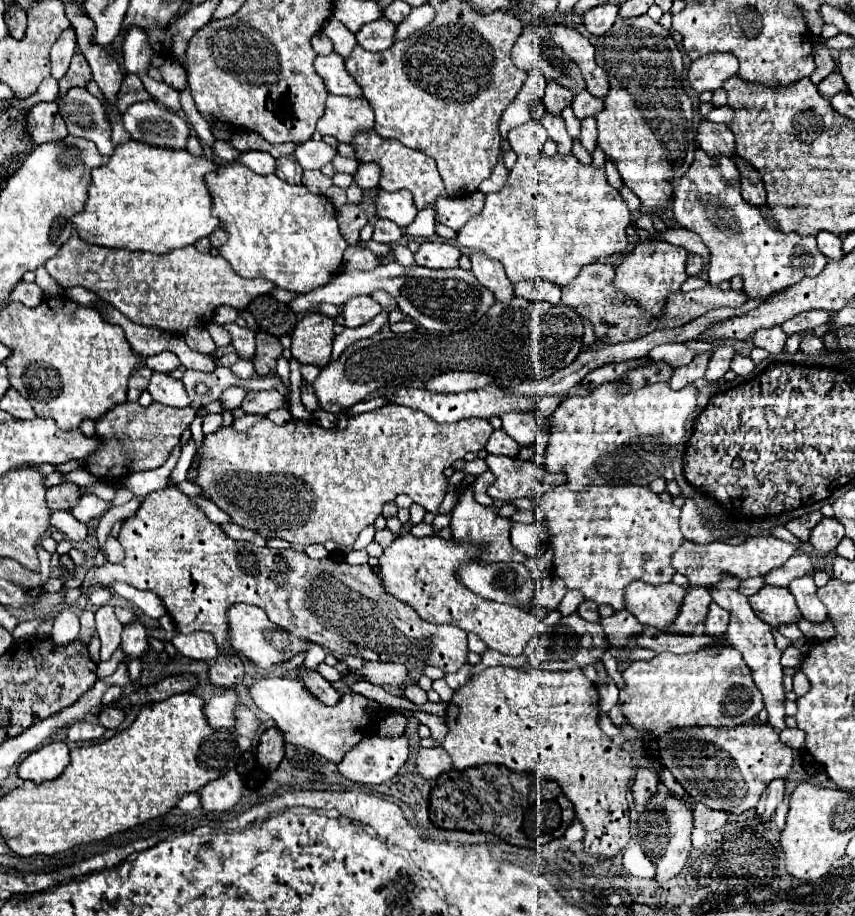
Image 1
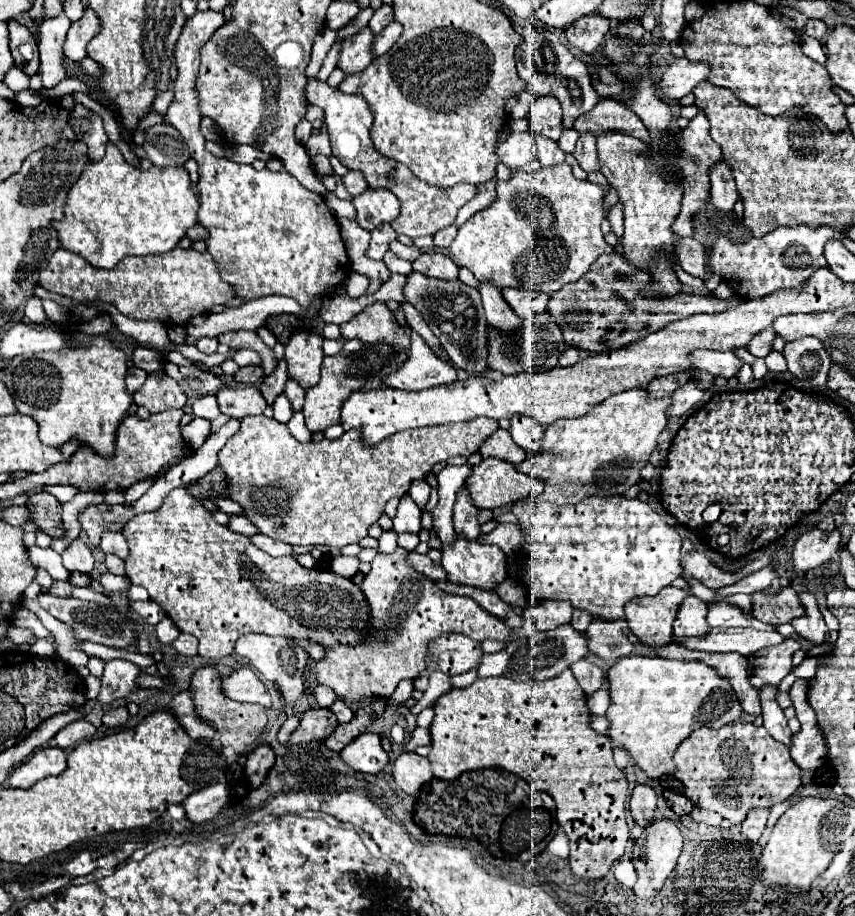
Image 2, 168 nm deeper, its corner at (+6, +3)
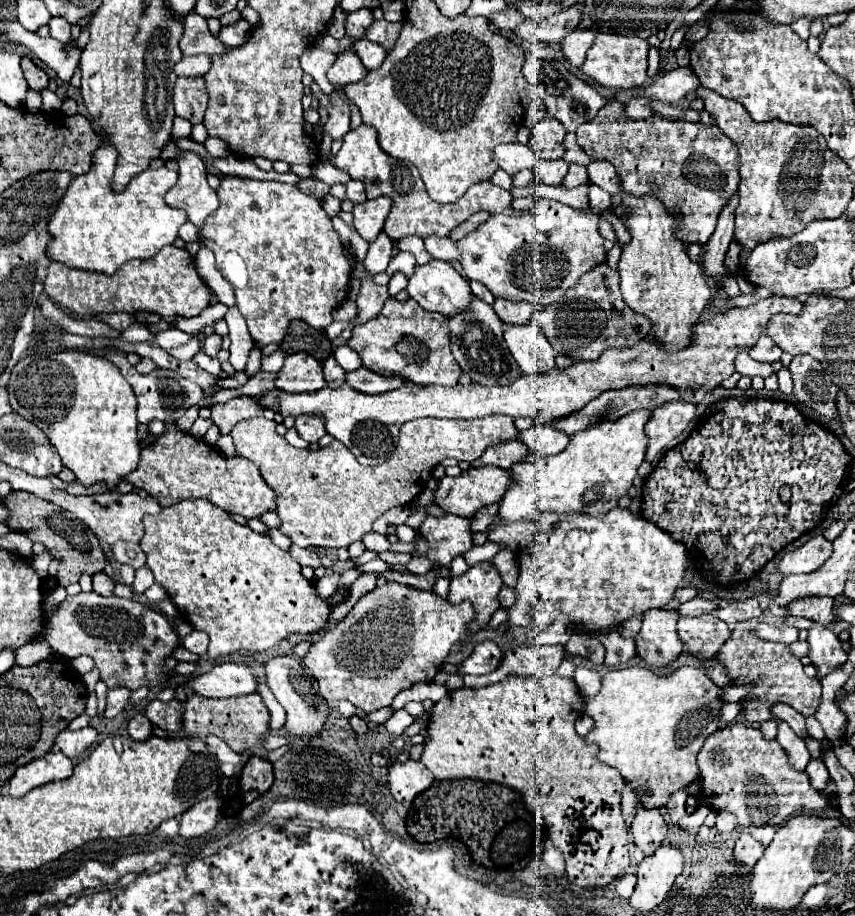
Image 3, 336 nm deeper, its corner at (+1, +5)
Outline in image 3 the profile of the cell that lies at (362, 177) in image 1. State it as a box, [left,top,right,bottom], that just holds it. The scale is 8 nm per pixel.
[347,180,367,202]

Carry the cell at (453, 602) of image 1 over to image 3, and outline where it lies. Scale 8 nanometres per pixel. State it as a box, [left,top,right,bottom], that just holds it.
[303,580,475,714]

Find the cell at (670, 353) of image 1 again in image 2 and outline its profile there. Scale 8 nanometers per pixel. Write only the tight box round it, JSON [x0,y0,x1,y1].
[692,350,742,378]

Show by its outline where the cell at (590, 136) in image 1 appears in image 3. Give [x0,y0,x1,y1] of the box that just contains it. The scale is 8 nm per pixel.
[587,158,619,194]

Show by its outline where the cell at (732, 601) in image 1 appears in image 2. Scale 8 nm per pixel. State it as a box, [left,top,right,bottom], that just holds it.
[760,686,792,748]

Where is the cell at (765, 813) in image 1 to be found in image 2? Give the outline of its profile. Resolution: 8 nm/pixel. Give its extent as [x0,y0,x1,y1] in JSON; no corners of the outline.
[742,808,770,844]

